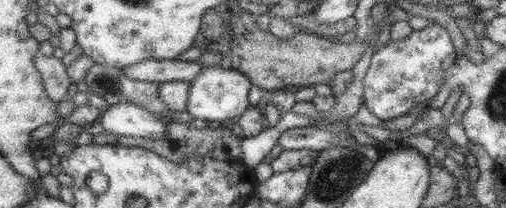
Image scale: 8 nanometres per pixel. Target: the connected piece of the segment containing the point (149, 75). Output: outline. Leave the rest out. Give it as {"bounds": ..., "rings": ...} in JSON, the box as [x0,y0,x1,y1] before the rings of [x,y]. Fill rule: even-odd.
{"bounds":[121,59,201,82],"rings":[[[148,59],[131,67],[121,69],[122,75],[147,82],[185,81],[191,82],[200,72],[201,64],[198,61],[185,60],[152,60]]]}

